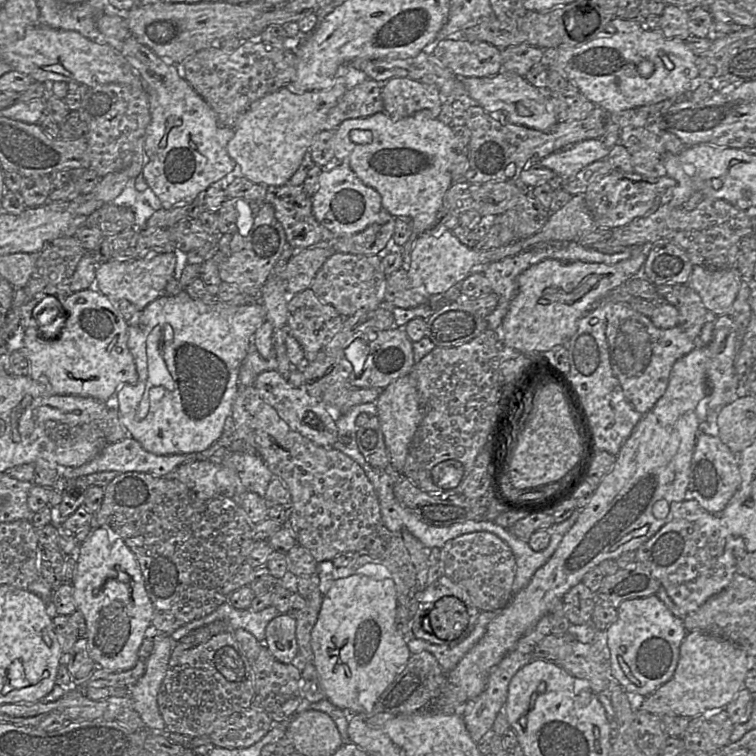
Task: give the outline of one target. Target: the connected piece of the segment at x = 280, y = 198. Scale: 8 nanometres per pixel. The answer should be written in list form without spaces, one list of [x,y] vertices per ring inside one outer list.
[[[309,150],[304,155],[298,170],[285,185],[267,187],[265,201],[273,206],[275,217],[285,231],[287,243],[294,250],[306,249],[318,242],[329,241],[336,237],[315,219],[312,212],[312,196],[306,193],[303,186],[309,170],[314,165]]]

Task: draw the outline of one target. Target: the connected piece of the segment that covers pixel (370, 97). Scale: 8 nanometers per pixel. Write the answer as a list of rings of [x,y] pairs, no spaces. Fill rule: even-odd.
[[[366,78],[355,87],[347,90],[329,111],[322,131],[335,131],[345,120],[365,118],[384,112],[381,96],[382,83]]]

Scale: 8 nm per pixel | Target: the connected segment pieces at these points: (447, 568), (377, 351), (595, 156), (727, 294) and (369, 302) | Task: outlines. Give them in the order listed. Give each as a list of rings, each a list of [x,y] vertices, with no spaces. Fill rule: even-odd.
[[[474,532],[447,542],[440,550],[444,575],[463,587],[481,612],[505,608],[512,599],[516,561],[510,547],[490,532]]]
[[[393,326],[390,329],[366,333],[369,336],[369,354],[365,360],[364,368],[357,377],[353,367],[350,377],[351,388],[385,389],[392,382],[409,375],[415,365],[413,358],[413,342],[409,339],[404,327]]]
[[[589,139],[548,155],[539,165],[554,171],[558,180],[563,182],[591,163],[607,159],[610,151],[602,140]]]
[[[693,266],[688,286],[701,298],[705,308],[716,316],[730,309],[741,286],[737,268],[710,269]]]
[[[334,253],[317,272],[310,289],[344,318],[375,310],[384,303],[386,291],[387,276],[382,268],[381,259],[381,255]]]

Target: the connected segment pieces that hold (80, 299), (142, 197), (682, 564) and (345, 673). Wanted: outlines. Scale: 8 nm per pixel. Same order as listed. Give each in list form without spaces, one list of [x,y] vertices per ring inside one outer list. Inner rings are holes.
[[[95,280],[93,284],[84,290],[71,292],[67,288],[67,286],[52,286],[45,288],[42,292],[47,294],[54,294],[55,298],[60,301],[63,309],[66,313],[65,321],[63,321],[63,326],[59,331],[59,334],[55,336],[53,339],[42,339],[39,337],[39,334],[43,334],[42,331],[39,331],[38,328],[35,327],[28,327],[26,329],[21,330],[19,335],[19,346],[23,347],[23,351],[29,360],[30,365],[30,372],[29,377],[43,385],[46,390],[52,394],[56,395],[76,395],[81,397],[90,397],[102,402],[111,402],[114,401],[114,396],[119,388],[123,384],[135,384],[138,380],[138,374],[134,362],[134,358],[127,346],[127,339],[128,339],[128,323],[124,320],[121,313],[115,308],[115,302],[110,300],[108,297],[100,293],[95,287]]]
[[[133,179],[128,181],[122,192],[112,202],[132,210],[137,230],[145,228],[150,216],[156,210],[163,208],[160,200],[149,187],[144,191],[138,191]]]
[[[687,494],[685,500],[670,505],[666,523],[636,550],[636,562],[659,581],[679,611],[688,615],[726,588],[737,573],[734,538],[722,514],[709,513]]]
[[[361,574],[335,579],[323,598],[311,632],[312,662],[325,699],[345,712],[371,714],[373,708],[407,664],[412,653],[396,627],[398,607],[392,579],[375,580]]]

